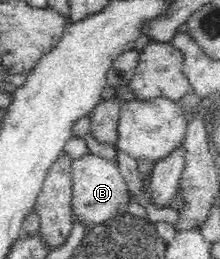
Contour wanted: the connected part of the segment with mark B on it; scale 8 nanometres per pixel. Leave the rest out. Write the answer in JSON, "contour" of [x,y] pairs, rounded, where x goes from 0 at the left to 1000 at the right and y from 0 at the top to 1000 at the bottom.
{"contour":[[[395,587],[332,614],[323,664],[332,691],[323,795],[336,846],[355,842],[405,880],[577,815],[582,768],[595,749],[564,683],[536,656],[532,625],[464,606],[455,595]]]}

